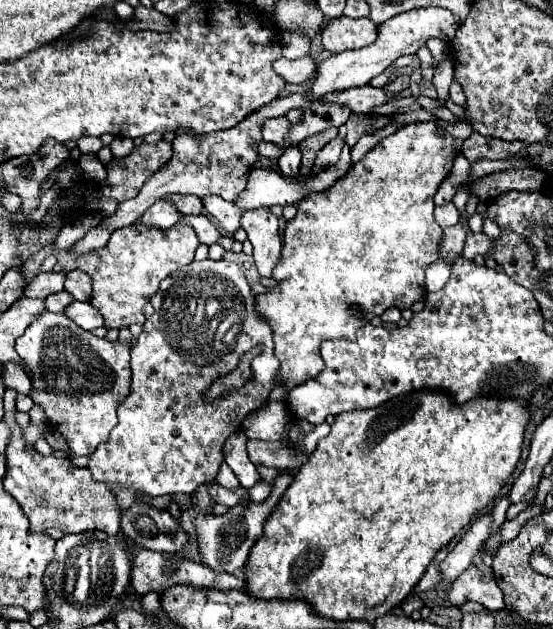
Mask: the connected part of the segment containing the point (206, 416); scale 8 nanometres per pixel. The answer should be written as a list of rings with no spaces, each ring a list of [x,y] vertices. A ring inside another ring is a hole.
[[[193,260],[189,266],[175,270],[161,282],[157,294],[151,298],[155,312],[143,324],[143,332],[131,348],[133,382],[131,394],[117,410],[119,424],[111,430],[109,440],[99,444],[89,456],[89,470],[93,478],[97,482],[105,482],[121,512],[127,512],[133,504],[143,504],[145,496],[173,496],[179,492],[193,494],[203,482],[215,482],[223,462],[225,440],[243,428],[241,424],[247,414],[269,400],[269,392],[273,390],[275,376],[279,372],[279,362],[273,354],[271,328],[255,314],[253,304],[255,296],[243,270],[235,262],[227,260]],[[257,344],[263,344],[263,354],[251,362],[253,378],[243,388],[232,390],[223,398],[203,402],[201,392],[211,386],[217,376],[229,374],[239,364],[239,358]]]

